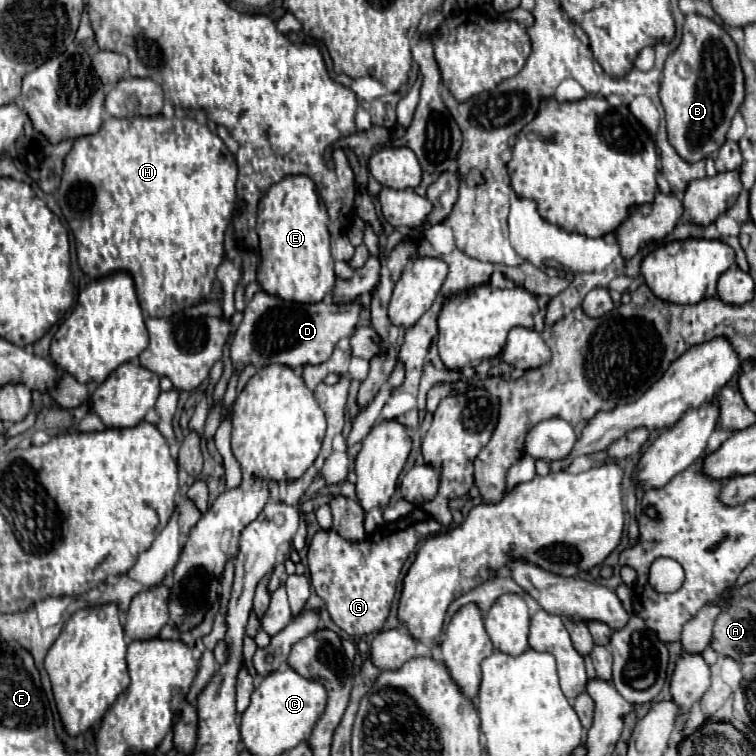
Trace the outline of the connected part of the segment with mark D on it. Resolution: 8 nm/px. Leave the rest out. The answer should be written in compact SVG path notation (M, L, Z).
M259 290L253 300L243 310L243 322L239 324L235 338L231 342L231 362L237 374L251 362L253 366L269 366L269 364L283 364L289 368L307 366L307 364L321 364L325 362L335 344L351 336L361 314L361 304L353 302L347 306L337 306L333 302L317 302L317 304L297 304L285 302L277 296L271 296Z

